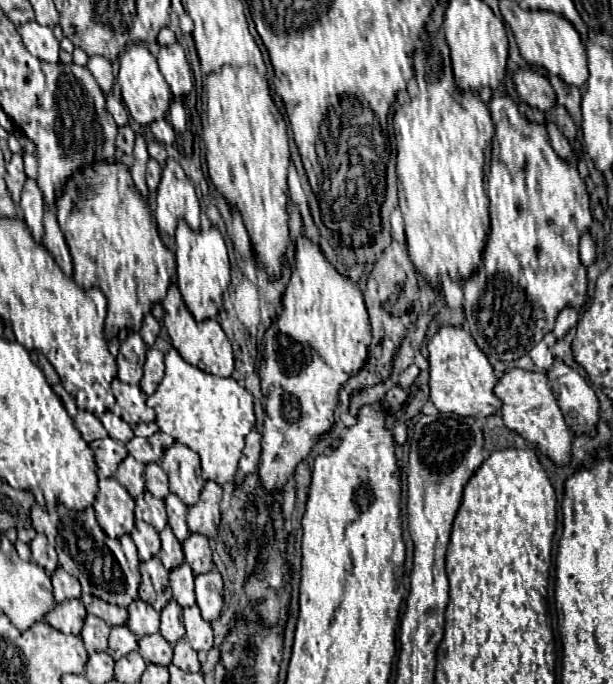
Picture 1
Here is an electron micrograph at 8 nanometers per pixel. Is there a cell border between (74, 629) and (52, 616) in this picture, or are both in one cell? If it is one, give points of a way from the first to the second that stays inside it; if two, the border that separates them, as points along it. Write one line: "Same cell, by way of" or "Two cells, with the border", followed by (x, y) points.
Same cell, by way of (75, 626), (68, 621)

